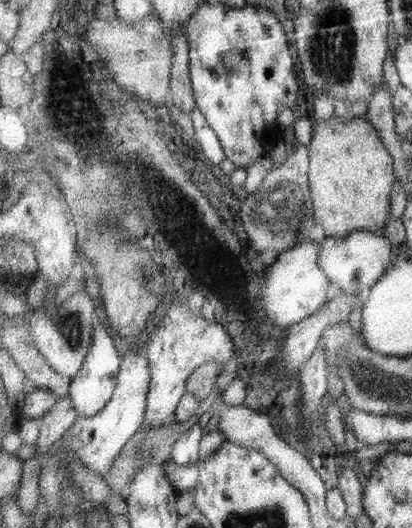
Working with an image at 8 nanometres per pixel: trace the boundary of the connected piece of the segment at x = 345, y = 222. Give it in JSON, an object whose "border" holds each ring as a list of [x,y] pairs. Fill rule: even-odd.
{"border":[[[335,116],[327,120],[318,120],[314,124],[314,138],[308,147],[307,158],[315,218],[326,236],[347,237],[362,230],[382,231],[390,218],[388,208],[390,208],[392,183],[396,180],[396,164],[385,142],[382,141],[382,134],[378,133],[374,124],[364,116],[351,116],[344,122]]]}

